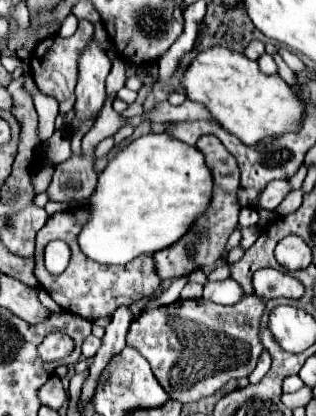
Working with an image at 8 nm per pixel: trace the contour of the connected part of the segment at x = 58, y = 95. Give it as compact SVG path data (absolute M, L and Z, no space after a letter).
M79 21L79 27L75 31L73 37L69 39L61 39L59 35L51 35L43 41L39 41L35 45L35 49L31 51L31 69L33 69L33 79L37 83L37 87L41 89L41 93L55 97L59 101L59 113L67 113L74 108L75 104L75 83L77 83L77 61L79 55L83 51L83 47L89 43L89 39L93 37L93 25Z

